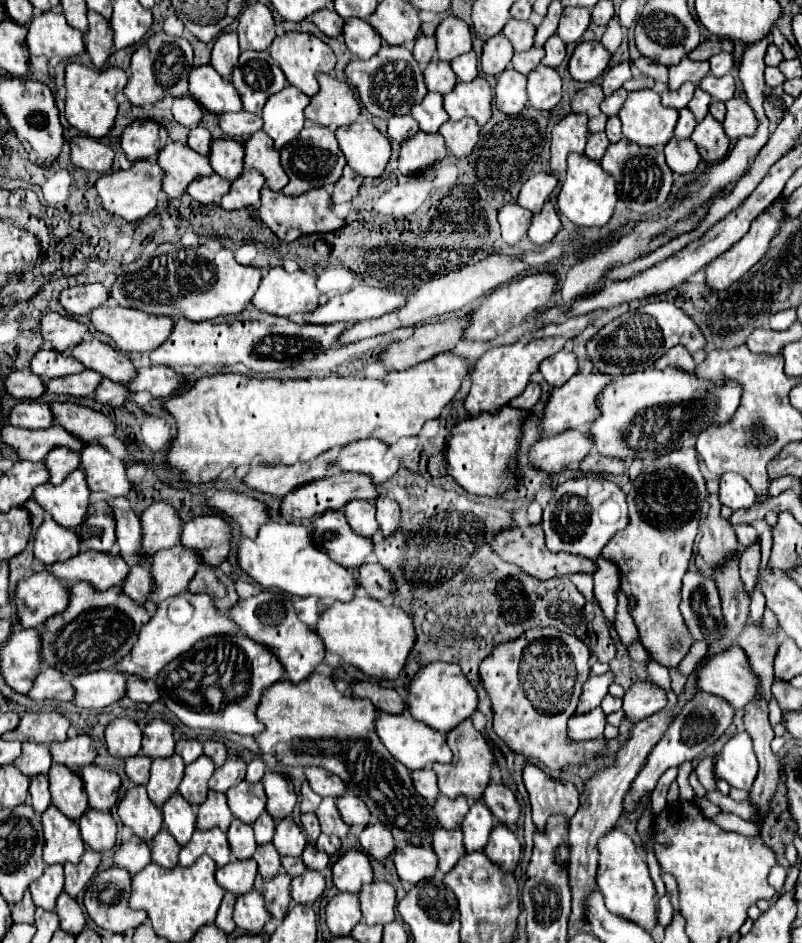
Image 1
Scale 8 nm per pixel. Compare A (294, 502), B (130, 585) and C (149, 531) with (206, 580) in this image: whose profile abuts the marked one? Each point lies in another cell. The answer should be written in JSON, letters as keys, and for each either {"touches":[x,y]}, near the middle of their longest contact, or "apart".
{"A":"apart","B":"apart","C":"apart"}

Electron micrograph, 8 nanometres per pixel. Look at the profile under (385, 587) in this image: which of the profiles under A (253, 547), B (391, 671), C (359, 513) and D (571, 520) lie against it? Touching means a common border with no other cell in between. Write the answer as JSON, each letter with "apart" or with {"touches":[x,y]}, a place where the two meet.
{"A":{"touches":[356,578]},"B":{"touches":[379,601]},"C":"apart","D":"apart"}

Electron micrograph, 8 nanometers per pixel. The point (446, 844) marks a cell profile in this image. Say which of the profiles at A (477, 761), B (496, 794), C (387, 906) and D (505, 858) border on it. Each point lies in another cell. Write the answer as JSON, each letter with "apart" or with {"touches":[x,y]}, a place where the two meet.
{"A":"apart","B":"apart","C":"apart","D":"apart"}

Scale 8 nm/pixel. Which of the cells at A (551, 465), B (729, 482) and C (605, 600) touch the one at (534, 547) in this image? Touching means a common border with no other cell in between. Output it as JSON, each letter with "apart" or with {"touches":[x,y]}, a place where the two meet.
{"A":"apart","B":"apart","C":{"touches":[595,567]}}

